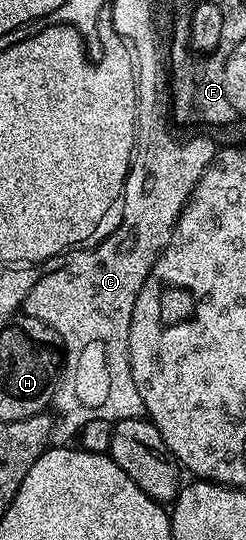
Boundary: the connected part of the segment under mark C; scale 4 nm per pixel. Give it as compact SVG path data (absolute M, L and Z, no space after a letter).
M144 65L137 67L137 146L133 149L133 165L129 168L125 193L119 204L121 224L92 249L74 250L59 269L38 274L23 304L24 314L47 324L57 334L63 348L61 378L53 394L51 407L73 429L80 429L87 421L140 419L145 415L143 397L139 397L139 389L135 389L135 377L131 377L129 330L132 310L135 309L139 289L143 289L143 281L147 281L157 256L169 244L173 227L177 224L189 194L219 150L207 136L200 133L194 134L194 139L173 139L168 129L171 126L169 96L157 81L151 81L153 77L145 68Z

